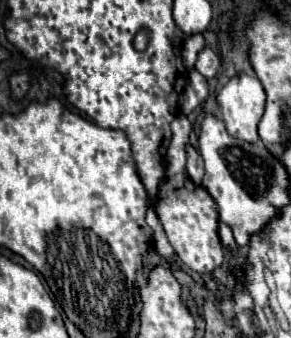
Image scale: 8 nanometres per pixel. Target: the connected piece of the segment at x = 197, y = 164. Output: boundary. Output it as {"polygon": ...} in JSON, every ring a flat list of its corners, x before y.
{"polygon":[[186,144,186,152,188,152,188,176,192,178,194,184,200,184,202,182,202,176,204,176,204,162,202,162,202,156,200,152,192,146,192,144]]}

